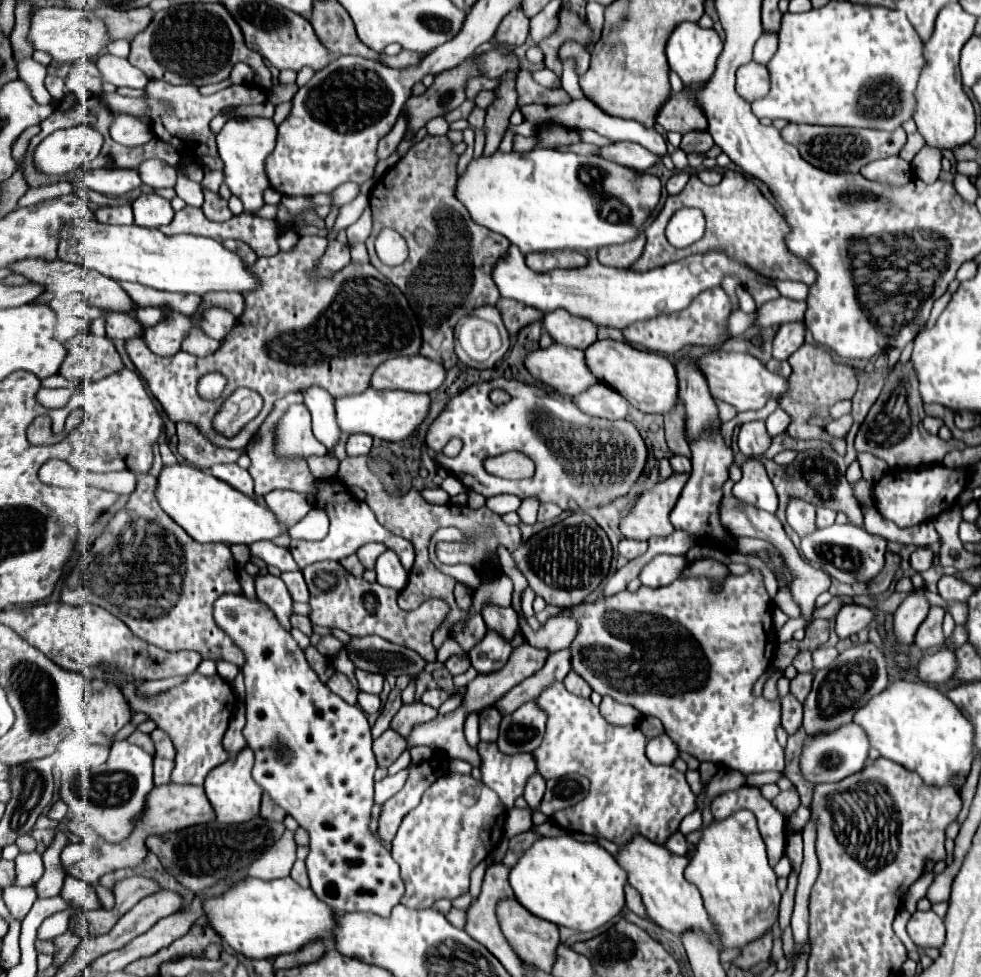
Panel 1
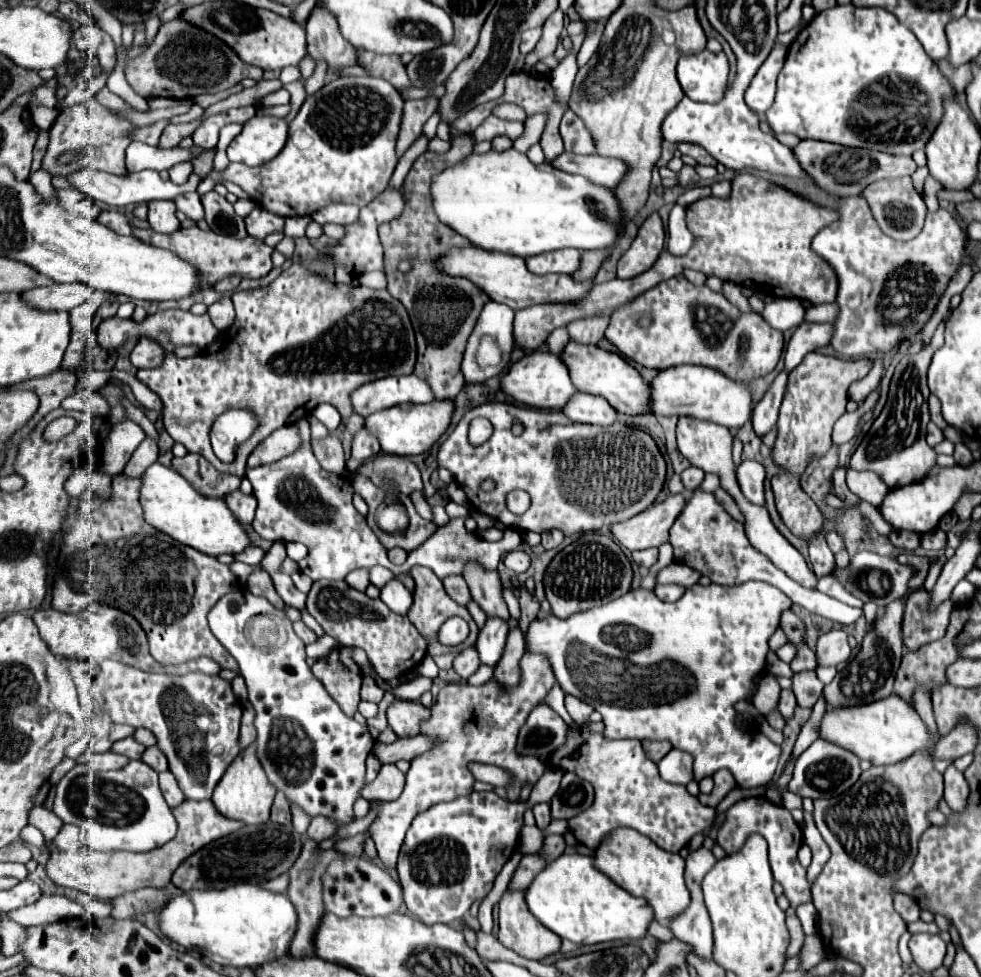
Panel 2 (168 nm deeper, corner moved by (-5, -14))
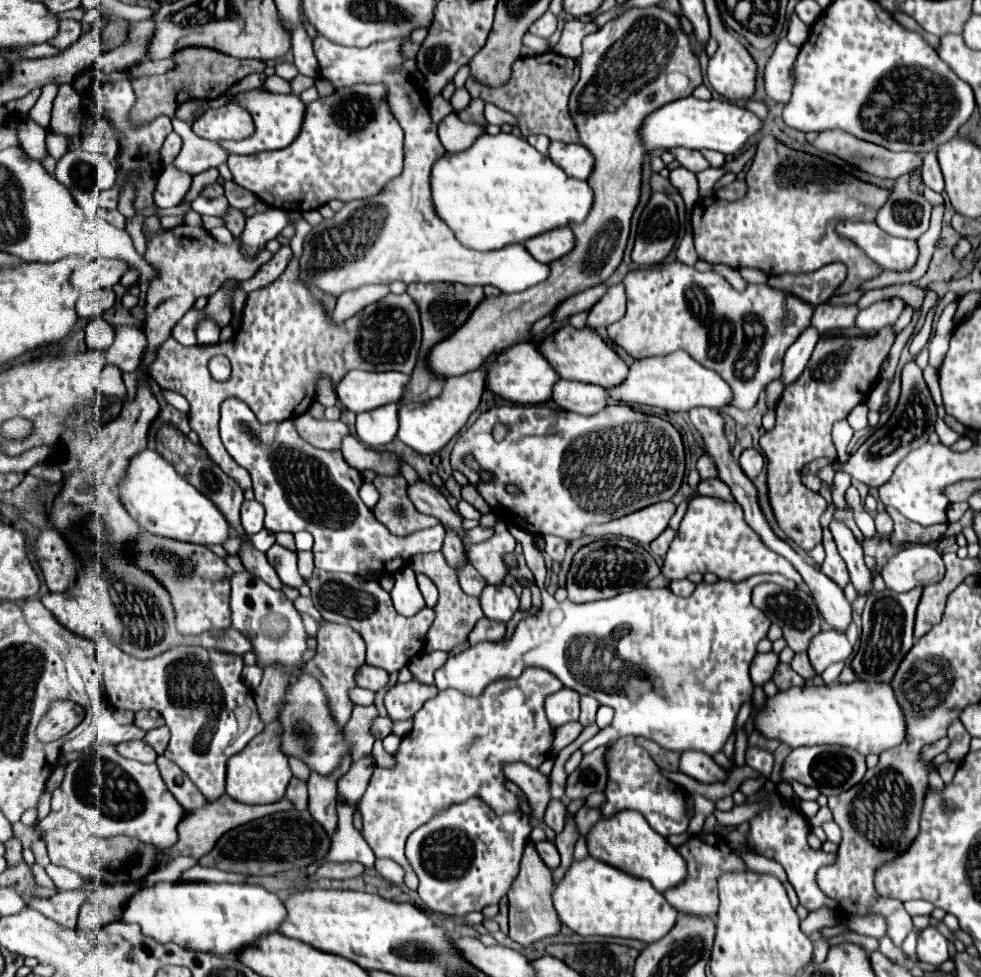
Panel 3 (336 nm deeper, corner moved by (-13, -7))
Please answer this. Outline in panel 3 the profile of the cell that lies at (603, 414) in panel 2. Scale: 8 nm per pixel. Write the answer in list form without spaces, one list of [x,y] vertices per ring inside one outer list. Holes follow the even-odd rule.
[[[559,380],[553,388],[553,400],[569,412],[577,412],[583,416],[593,416],[601,412],[609,402],[607,390],[595,384],[583,384],[583,382],[569,382]]]

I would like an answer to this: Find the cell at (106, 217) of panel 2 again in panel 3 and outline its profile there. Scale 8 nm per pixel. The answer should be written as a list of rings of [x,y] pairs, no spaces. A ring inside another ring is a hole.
[[[105,210],[105,212],[103,212],[103,220],[111,222],[111,224],[117,226],[117,228],[125,228],[125,224],[127,224],[125,216],[123,216],[119,210]]]

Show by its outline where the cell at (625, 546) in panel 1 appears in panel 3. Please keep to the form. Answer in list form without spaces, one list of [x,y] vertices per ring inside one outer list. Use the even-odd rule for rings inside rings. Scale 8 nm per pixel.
[[[667,528],[661,536],[657,536],[657,540],[649,544],[649,548],[651,548],[651,556],[653,556],[653,558],[663,558],[663,556],[667,554],[671,542],[673,542],[673,536],[675,536],[675,532],[673,532],[671,528]]]

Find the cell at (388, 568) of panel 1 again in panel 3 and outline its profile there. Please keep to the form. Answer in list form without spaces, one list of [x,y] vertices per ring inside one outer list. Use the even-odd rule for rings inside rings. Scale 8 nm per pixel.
[[[407,566],[395,572],[395,586],[391,590],[395,610],[403,616],[413,616],[425,608],[423,594],[415,582],[415,572]]]

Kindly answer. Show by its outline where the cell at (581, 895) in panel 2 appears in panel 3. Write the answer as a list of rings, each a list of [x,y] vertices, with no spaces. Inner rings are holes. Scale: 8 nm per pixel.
[[[591,856],[583,860],[573,860],[565,876],[555,882],[551,900],[559,920],[579,936],[599,934],[633,938],[651,944],[665,936],[677,920],[677,910],[671,908],[665,896],[651,888],[647,880],[633,878]]]

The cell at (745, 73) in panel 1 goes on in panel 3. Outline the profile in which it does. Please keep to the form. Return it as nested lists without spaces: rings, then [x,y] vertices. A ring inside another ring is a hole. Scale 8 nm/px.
[[[787,38],[779,40],[765,66],[765,94],[775,102],[789,102],[793,86],[793,62],[799,48]]]

